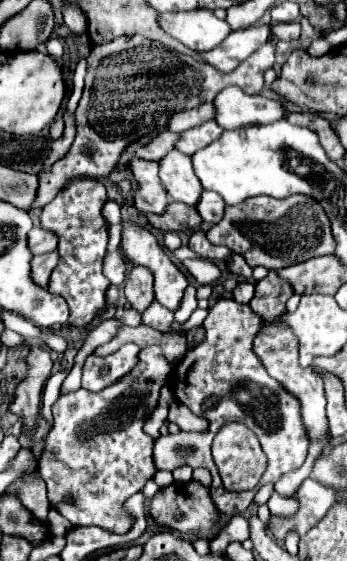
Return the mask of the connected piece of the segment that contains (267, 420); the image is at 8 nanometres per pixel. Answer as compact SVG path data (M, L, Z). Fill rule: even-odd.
M228 297L218 299L212 305L202 327L206 335L204 341L200 341L192 351L188 351L178 363L178 385L184 387L186 395L186 399L180 399L180 403L184 403L194 415L206 419L208 429L206 431L180 429L174 435L168 433L166 437L158 437L154 441L154 463L158 471L174 471L182 465L206 467L212 473L210 497L212 501L216 501L214 505L226 515L236 515L248 509L258 487L242 493L228 493L222 487L220 475L214 469L214 461L210 455L210 443L216 431L226 421L238 421L256 433L262 451L268 457L268 467L260 479L260 485L266 481L274 483L282 473L298 469L306 459L310 441L300 423L300 407L296 399L292 399L292 395L288 395L288 391L284 391L284 387L280 387L280 383L276 383L268 375L262 361L256 359L252 351L252 339L260 327L260 319L258 315L252 313L250 305L240 305ZM180 445L194 447L194 453L188 457L180 457L176 453Z

